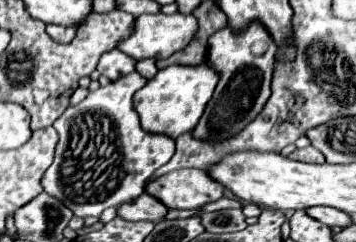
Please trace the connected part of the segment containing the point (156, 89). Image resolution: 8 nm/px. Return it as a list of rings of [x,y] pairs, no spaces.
[[[205,63],[197,67],[171,65],[165,67],[163,71],[157,71],[157,75],[151,81],[147,81],[147,85],[141,87],[133,97],[133,109],[141,119],[141,127],[147,133],[167,135],[171,139],[177,139],[179,135],[193,131],[199,117],[203,115],[207,101],[215,91],[217,81],[219,81],[217,73]]]

